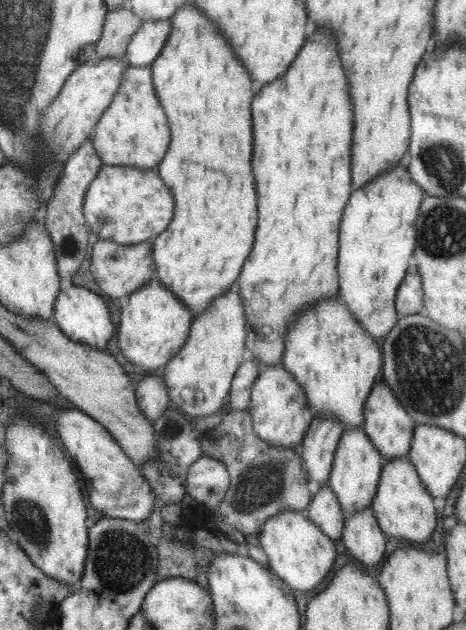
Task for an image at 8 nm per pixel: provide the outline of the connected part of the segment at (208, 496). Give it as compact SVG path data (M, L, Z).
M201 456L186 473L186 493L209 511L217 507L230 484L226 467L218 459Z

